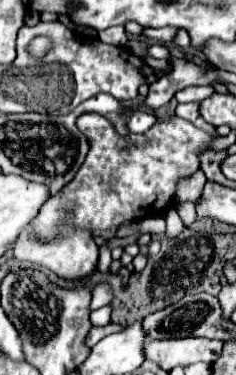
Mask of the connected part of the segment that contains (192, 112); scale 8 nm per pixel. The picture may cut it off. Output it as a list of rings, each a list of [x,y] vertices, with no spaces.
[[[190,102],[190,104],[178,104],[178,106],[176,106],[176,116],[180,116],[180,118],[192,122],[196,128],[202,128],[202,130],[206,130],[206,132],[210,132],[210,134],[216,132],[216,128],[210,126],[208,122],[204,122],[204,118],[200,116],[198,104],[196,104],[196,102]]]

